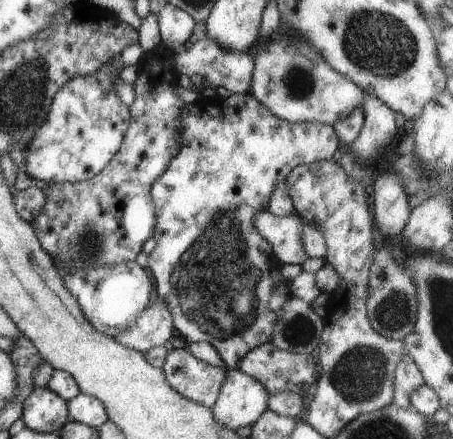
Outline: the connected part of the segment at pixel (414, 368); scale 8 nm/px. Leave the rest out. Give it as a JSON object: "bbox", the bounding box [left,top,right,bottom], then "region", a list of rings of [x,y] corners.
{"bbox":[393,351,425,408],"region":[[[405,351],[395,367],[393,403],[399,408],[411,408],[411,393],[425,383],[424,376],[414,361]]]}

